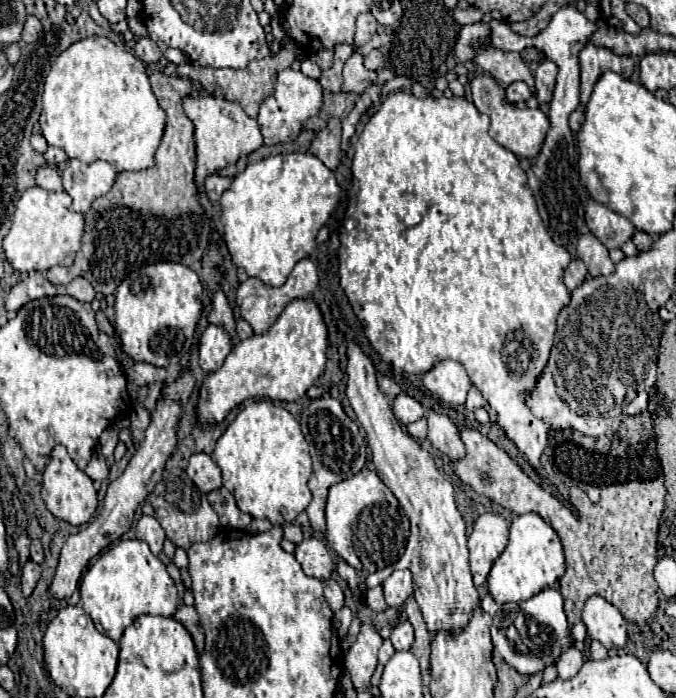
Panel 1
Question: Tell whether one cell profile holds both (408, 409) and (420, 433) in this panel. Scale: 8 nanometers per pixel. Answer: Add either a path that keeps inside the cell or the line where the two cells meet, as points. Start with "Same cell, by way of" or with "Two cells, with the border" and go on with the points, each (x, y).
Two cells, with the border (406, 428), (411, 423), (414, 423), (415, 421), (421, 419), (421, 417), (426, 416)

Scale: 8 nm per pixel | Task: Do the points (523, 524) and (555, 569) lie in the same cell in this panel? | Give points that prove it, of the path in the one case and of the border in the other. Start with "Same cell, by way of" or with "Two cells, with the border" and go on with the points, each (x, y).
Same cell, by way of (546, 562)

